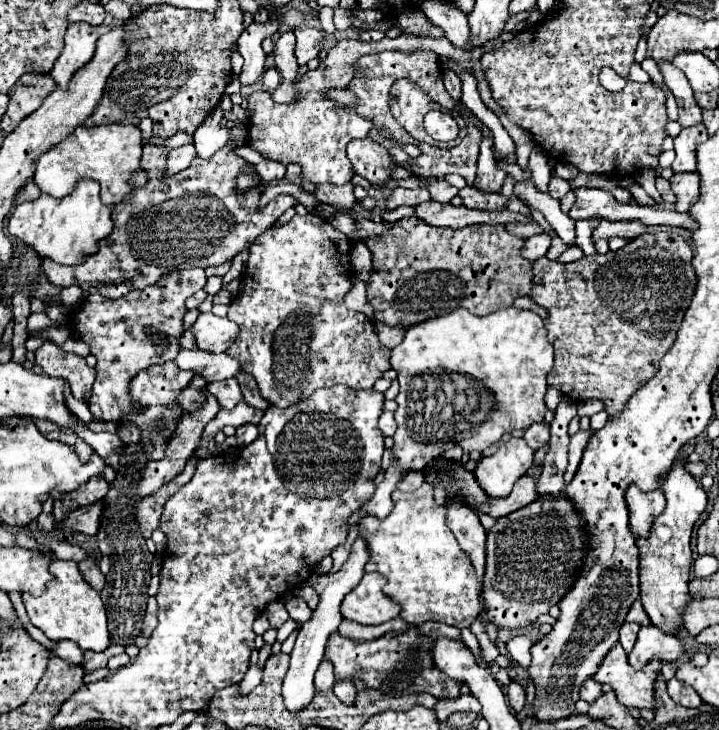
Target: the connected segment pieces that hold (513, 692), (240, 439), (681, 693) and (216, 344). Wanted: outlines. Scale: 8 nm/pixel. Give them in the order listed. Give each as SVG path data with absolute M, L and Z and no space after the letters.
M511 682L507 686L507 698L509 698L509 706L515 712L521 712L525 706L525 688L519 682Z
M255 424L239 426L235 436L237 436L237 444L239 444L239 446L247 446L247 444L251 444L251 442L257 438L257 426L255 426Z
M671 678L669 682L667 682L667 692L669 692L669 696L677 702L677 704L681 704L681 706L685 706L685 708L699 708L701 706L701 698L699 698L699 694L691 688L691 686L687 686L687 684L683 684L683 682L679 682L679 680L675 680L675 678Z
M213 312L199 314L197 322L191 326L197 348L207 352L225 352L239 336L239 326L229 318L219 318Z

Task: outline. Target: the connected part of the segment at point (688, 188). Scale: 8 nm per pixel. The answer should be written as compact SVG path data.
M697 170L673 174L671 186L673 186L673 192L677 196L677 202L675 202L677 212L689 212L691 204L695 204L695 200L699 198L699 174L697 174Z

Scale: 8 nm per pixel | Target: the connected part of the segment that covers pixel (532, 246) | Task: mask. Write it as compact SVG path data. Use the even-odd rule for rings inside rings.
M541 232L541 234L535 234L535 236L525 240L525 244L521 248L521 254L529 260L537 260L539 256L547 254L549 246L551 246L551 236L547 232Z

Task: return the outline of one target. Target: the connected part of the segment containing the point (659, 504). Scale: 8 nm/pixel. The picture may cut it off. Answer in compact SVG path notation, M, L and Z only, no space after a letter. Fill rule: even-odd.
M629 486L625 492L627 508L629 508L629 526L635 536L647 536L651 524L665 508L665 496L661 490L643 492L635 486Z

